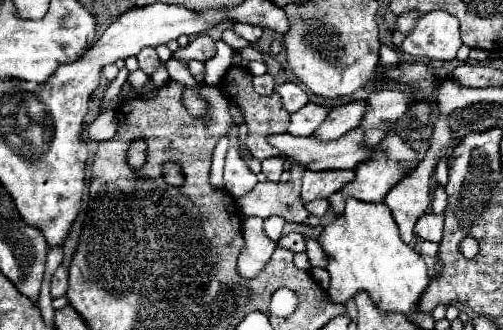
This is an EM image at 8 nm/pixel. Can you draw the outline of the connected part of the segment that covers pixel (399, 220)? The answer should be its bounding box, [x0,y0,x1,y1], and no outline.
[384,113,450,243]

